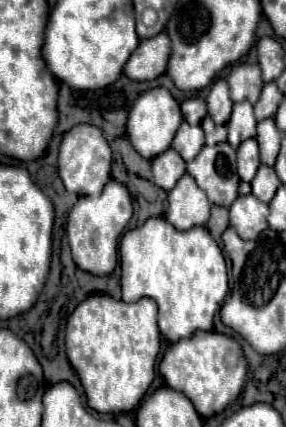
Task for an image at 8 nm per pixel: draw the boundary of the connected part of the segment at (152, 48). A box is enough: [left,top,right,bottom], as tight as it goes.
[124,33,170,81]

